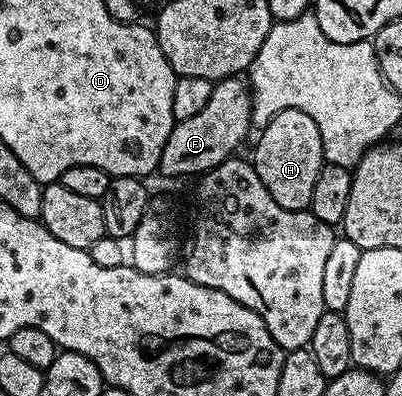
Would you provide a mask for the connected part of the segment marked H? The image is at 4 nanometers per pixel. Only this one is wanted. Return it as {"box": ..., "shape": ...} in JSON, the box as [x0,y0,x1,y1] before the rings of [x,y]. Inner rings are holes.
{"box":[249,108,325,210],"shape":[[[297,108],[277,112],[267,126],[258,131],[255,151],[249,155],[249,161],[255,167],[261,184],[286,210],[306,210],[313,200],[313,188],[317,185],[317,176],[325,165],[321,148],[321,132],[313,124],[313,116],[305,116]]]}

